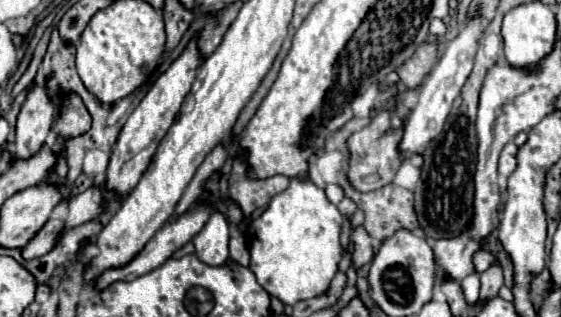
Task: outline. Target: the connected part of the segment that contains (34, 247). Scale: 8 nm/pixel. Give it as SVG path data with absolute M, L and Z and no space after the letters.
M48 219L44 223L44 227L40 229L40 233L36 233L36 237L32 237L32 241L28 241L28 245L22 247L22 257L36 259L36 257L46 255L56 245L56 237L58 237L60 229L62 229L60 219Z

